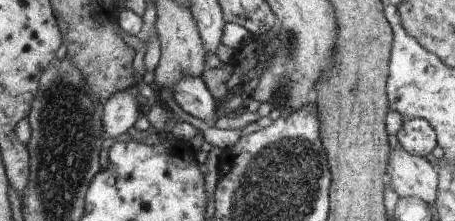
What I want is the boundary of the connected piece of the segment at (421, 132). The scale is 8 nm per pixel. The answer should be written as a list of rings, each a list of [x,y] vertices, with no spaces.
[[[421,118],[403,119],[395,138],[405,152],[414,156],[424,157],[437,150],[436,131]]]

